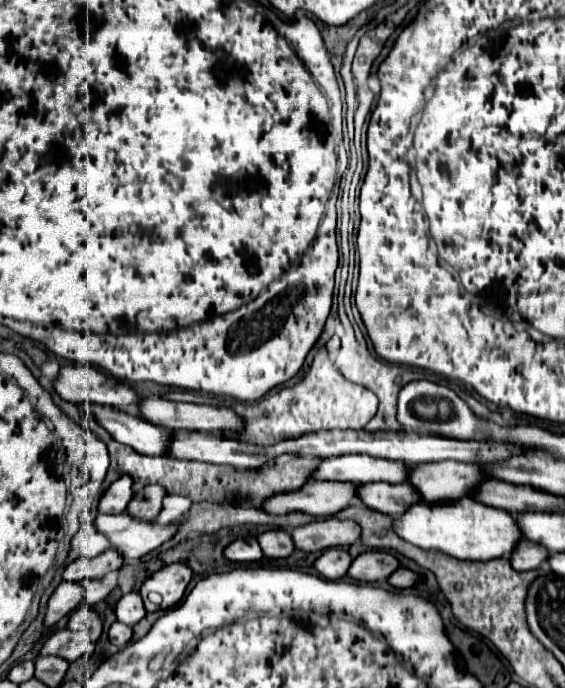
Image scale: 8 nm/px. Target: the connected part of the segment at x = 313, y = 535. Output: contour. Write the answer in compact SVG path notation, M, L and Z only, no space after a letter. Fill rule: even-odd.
M338 518L316 520L306 526L292 530L294 546L302 552L318 552L336 546L350 546L360 536L360 526L356 522L346 522Z

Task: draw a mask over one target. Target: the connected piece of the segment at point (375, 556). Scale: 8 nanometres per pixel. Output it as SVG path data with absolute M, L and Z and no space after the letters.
M374 550L374 552L364 552L354 560L348 570L348 576L358 582L376 582L376 580L386 580L396 568L398 560L392 554Z

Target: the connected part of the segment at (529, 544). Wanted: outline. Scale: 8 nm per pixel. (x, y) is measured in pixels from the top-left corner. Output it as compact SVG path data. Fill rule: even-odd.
M520 538L518 546L510 556L510 566L514 570L534 570L548 558L548 550L528 538Z

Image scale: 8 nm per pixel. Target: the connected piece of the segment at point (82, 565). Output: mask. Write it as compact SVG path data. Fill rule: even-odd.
M108 548L106 552L94 556L94 558L78 558L64 570L64 580L70 582L82 582L92 578L102 578L112 570L118 570L124 564L122 554L116 548Z

